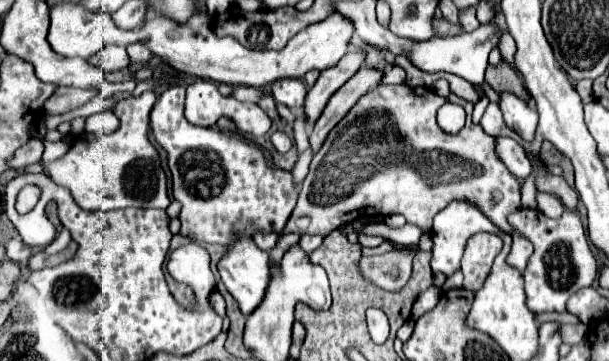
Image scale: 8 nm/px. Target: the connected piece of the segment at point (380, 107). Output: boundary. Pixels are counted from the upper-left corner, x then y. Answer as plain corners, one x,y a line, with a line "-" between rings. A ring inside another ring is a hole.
406,84
394,86
376,86
366,92
356,106
348,112
348,116
334,128
334,136
340,128
350,124
358,124
364,120
364,114
388,114
394,128
404,138
406,146
418,152
430,152
430,156
422,158
420,174
404,164
386,164
370,176
348,176
348,168
340,168
340,164
324,160
324,148
314,154
310,172
302,182
302,190
298,196
298,204
284,228
286,232
298,234
330,234
358,218
378,218
390,214
402,214
410,224
430,232
434,216
454,198
474,202
500,230
510,234
513,240
508,262
524,272
526,262
532,254
530,240
520,236
510,224
508,214
520,210
520,182
508,172
504,162
496,154
496,138
486,134
482,126
472,122
474,104
450,94
450,102
460,104
466,110
466,124
458,134
446,134
436,122
436,110
444,104
444,98
432,92
430,88
410,88

